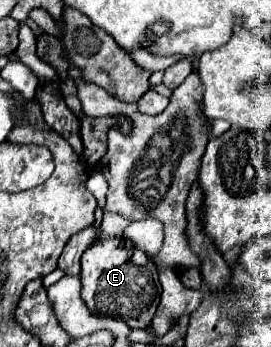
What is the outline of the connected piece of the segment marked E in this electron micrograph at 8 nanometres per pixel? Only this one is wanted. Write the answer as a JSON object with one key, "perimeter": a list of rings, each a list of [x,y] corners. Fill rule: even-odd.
{"perimeter":[[[107,237],[99,239],[81,257],[81,299],[95,315],[115,317],[125,321],[131,329],[147,329],[159,305],[157,267],[147,253],[133,247],[131,241]]]}

